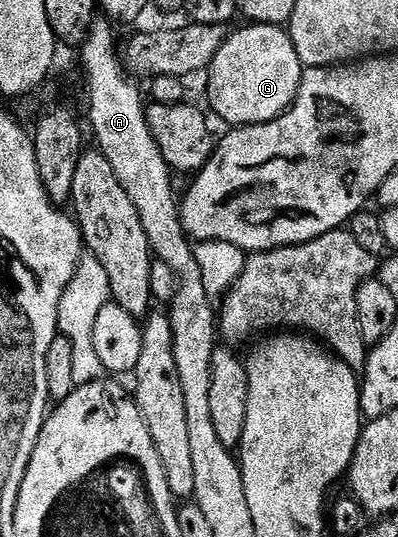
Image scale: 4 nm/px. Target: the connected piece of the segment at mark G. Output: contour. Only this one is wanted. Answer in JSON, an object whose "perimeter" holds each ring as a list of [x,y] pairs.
{"perimeter":[[[248,23],[240,32],[232,31],[227,41],[217,50],[210,68],[205,73],[207,79],[207,100],[211,103],[210,111],[220,116],[227,126],[246,126],[264,124],[282,116],[295,100],[299,92],[299,83],[304,74],[303,63],[293,50],[290,31],[273,24]]]}

